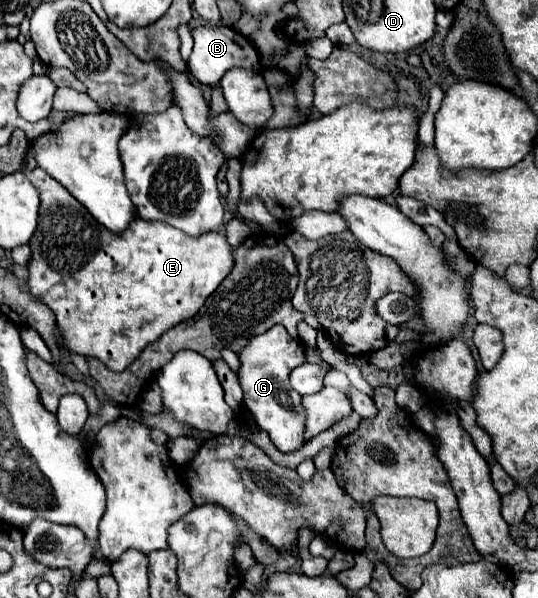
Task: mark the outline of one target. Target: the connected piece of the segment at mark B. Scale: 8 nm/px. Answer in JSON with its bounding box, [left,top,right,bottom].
[187,25,261,85]

